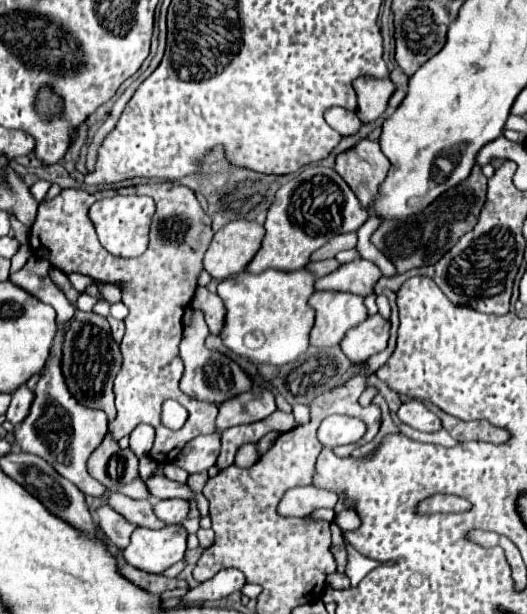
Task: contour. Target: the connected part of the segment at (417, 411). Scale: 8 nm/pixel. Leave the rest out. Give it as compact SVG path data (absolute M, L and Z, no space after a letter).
M411 399L411 401L405 401L399 411L397 411L397 417L401 423L407 423L409 427L413 429L419 429L419 431L425 431L425 433L435 433L441 429L441 421L435 413L431 413L421 401L417 399Z

